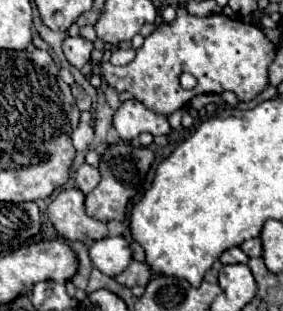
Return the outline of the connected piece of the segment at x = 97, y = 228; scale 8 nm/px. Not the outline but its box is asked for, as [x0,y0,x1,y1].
[48,188,108,240]

